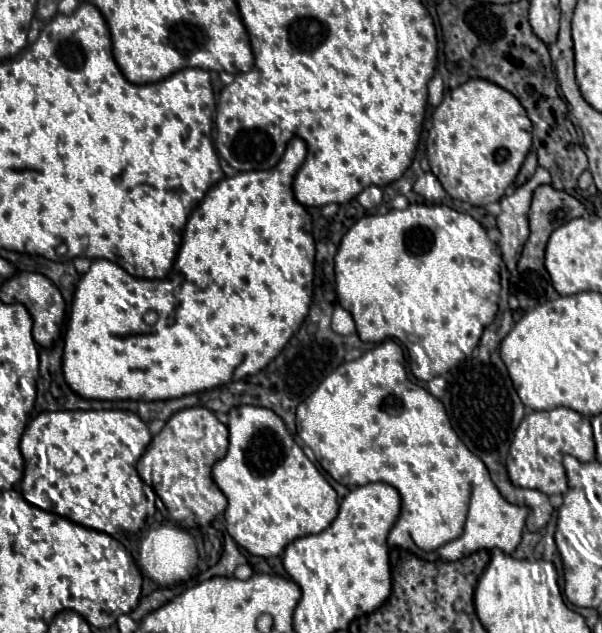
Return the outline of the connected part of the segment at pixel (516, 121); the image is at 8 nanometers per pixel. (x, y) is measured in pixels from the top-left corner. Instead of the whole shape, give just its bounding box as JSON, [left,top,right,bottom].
[426,79,532,207]

